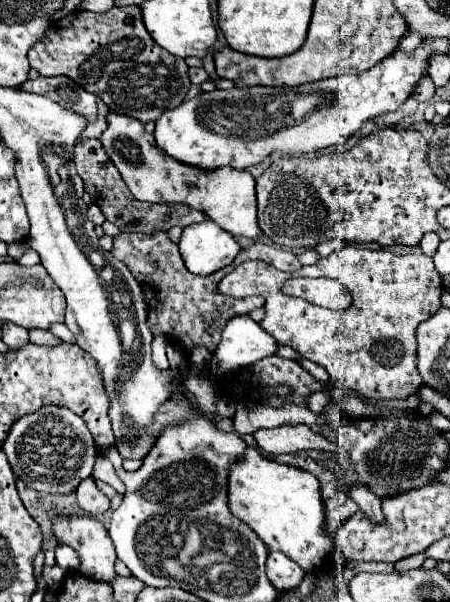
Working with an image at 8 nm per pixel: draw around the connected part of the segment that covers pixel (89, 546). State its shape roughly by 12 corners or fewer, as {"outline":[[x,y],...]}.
{"outline":[[60,516],[54,536],[80,556],[78,572],[112,582],[116,554],[98,520]]}

